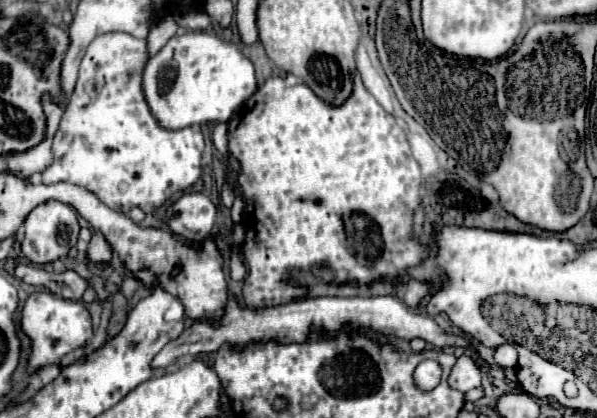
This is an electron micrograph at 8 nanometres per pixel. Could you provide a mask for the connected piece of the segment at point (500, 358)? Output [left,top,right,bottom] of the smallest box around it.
[495,344,517,368]

